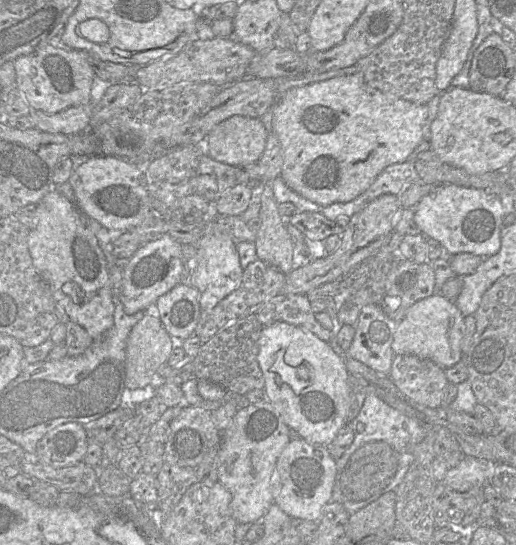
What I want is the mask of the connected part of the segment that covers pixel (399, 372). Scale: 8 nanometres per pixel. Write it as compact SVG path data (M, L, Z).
M395 355L389 377L410 401L429 408L442 405L443 393L449 383L445 369L431 360L414 355Z

